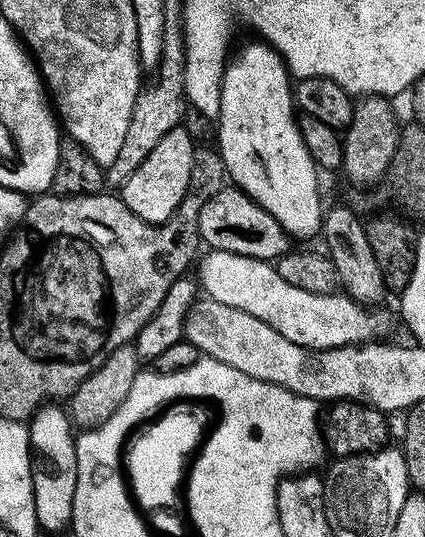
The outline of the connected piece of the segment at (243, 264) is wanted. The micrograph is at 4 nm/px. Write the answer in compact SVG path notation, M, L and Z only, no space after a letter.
M210 250L201 255L197 263L197 281L204 291L205 297L216 300L220 304L228 304L228 308L240 308L240 312L248 312L248 316L256 316L256 320L264 320L280 336L292 340L292 344L300 344L309 350L331 350L337 346L361 346L382 340L390 330L390 318L380 313L379 309L367 308L361 302L354 302L346 297L345 293L335 292L332 294L313 294L304 292L304 288L296 288L280 276L277 265L260 258L248 256L236 256L232 252L220 252Z

